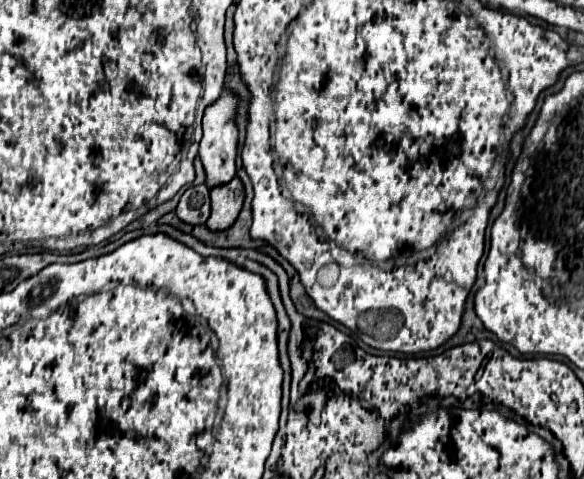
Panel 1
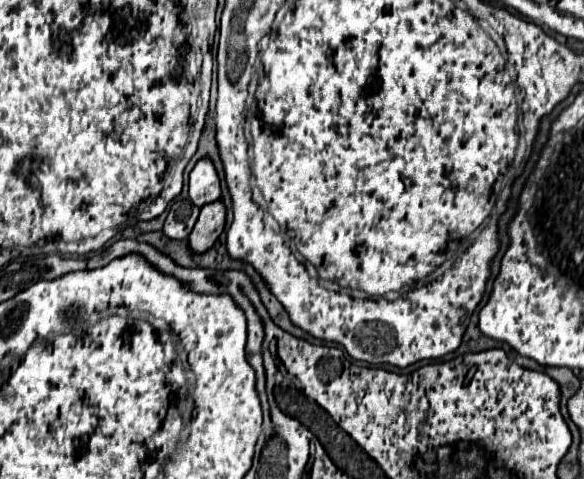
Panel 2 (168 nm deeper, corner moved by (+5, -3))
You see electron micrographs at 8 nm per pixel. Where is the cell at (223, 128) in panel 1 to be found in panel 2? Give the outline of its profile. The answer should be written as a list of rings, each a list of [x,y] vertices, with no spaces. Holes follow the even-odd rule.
[[[209,159],[197,161],[197,165],[191,171],[189,177],[189,199],[193,205],[203,207],[207,203],[217,201],[221,195],[219,177],[215,173],[215,167]]]

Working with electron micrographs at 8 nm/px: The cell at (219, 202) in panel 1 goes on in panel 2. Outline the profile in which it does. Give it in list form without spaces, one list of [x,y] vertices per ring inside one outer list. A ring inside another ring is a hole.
[[[221,201],[209,203],[207,207],[201,209],[199,219],[187,239],[189,249],[193,253],[205,253],[223,233],[223,227],[225,227],[225,205]]]

